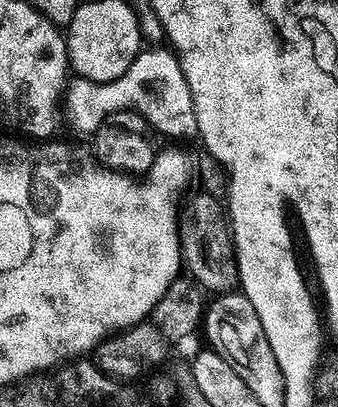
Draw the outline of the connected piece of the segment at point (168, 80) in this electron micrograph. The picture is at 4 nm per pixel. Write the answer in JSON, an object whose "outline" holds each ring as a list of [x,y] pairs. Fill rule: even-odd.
{"outline":[[[144,49],[122,73],[122,77],[114,77],[109,83],[99,83],[79,77],[72,77],[65,82],[62,90],[62,119],[76,131],[91,136],[98,128],[105,126],[115,111],[137,111],[154,130],[168,141],[188,139],[197,134],[194,101],[188,95],[190,85],[186,85],[186,77],[182,73],[182,65],[176,60],[171,50]],[[172,90],[180,91],[180,95],[172,95]]]}

